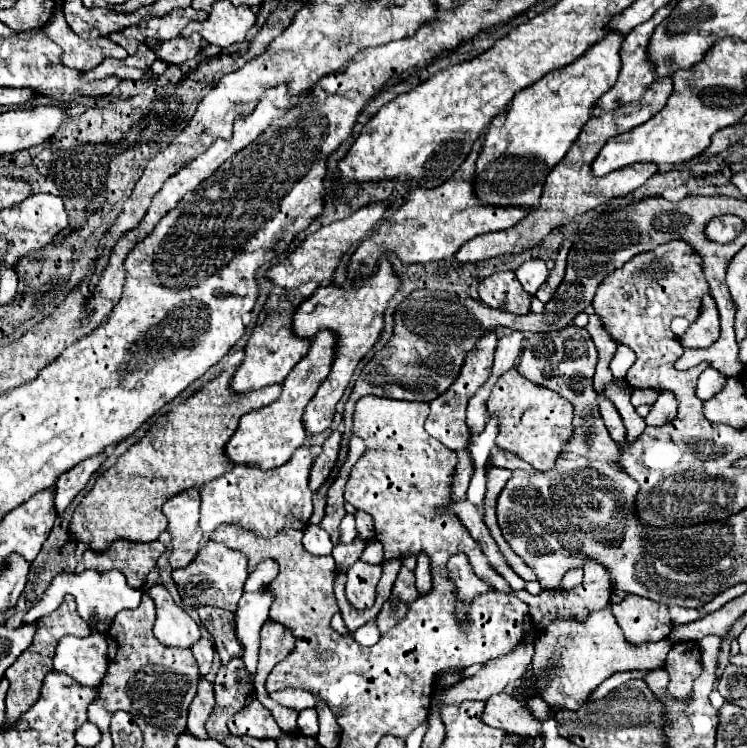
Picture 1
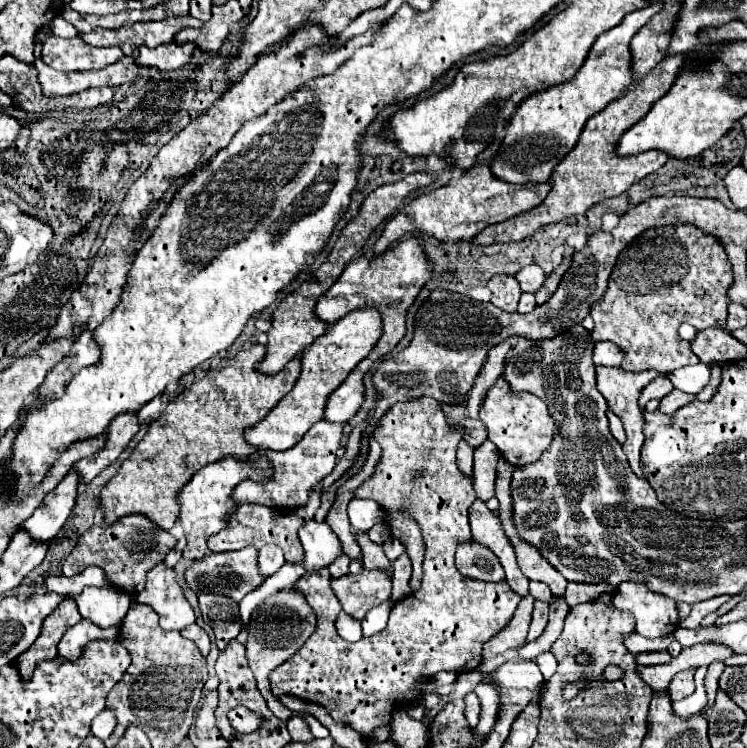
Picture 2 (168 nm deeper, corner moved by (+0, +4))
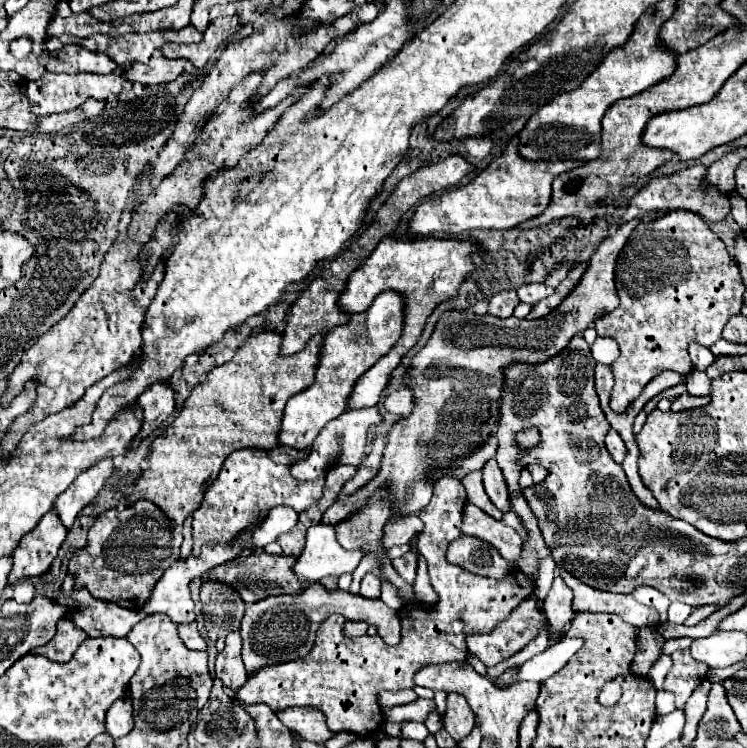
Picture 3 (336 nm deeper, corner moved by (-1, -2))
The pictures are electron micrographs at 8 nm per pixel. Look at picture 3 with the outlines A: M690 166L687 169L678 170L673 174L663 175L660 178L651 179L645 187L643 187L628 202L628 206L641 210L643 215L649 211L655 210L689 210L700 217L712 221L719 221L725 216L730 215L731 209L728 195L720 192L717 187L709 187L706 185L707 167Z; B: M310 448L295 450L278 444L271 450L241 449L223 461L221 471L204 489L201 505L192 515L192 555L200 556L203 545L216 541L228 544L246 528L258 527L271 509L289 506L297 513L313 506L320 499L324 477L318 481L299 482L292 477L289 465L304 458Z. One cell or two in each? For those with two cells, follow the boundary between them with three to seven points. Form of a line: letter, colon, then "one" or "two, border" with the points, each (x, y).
A: one
B: one

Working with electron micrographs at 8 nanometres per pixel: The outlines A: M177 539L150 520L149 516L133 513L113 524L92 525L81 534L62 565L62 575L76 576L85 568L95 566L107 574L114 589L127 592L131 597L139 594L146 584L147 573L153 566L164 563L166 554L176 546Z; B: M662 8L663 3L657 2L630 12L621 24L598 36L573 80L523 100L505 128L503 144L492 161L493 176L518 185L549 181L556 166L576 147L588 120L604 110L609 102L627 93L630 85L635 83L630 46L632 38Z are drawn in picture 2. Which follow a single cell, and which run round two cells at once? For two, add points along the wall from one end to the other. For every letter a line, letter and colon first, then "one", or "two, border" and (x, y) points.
A: one
B: one

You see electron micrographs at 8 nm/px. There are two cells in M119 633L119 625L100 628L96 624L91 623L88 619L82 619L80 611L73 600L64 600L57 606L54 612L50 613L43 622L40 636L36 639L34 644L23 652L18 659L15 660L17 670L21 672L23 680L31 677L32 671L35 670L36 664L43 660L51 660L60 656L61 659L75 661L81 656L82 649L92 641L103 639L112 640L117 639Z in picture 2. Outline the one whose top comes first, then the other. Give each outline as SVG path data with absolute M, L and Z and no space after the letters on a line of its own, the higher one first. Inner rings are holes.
M64 600L50 613L43 622L40 636L34 644L15 660L17 670L23 680L31 677L36 664L43 660L51 660L58 656L58 643L64 634L82 621L82 615L73 600Z
M82 619L79 624L69 628L58 643L58 656L61 659L75 661L81 656L82 649L92 641L117 639L119 625L100 628L88 619Z

